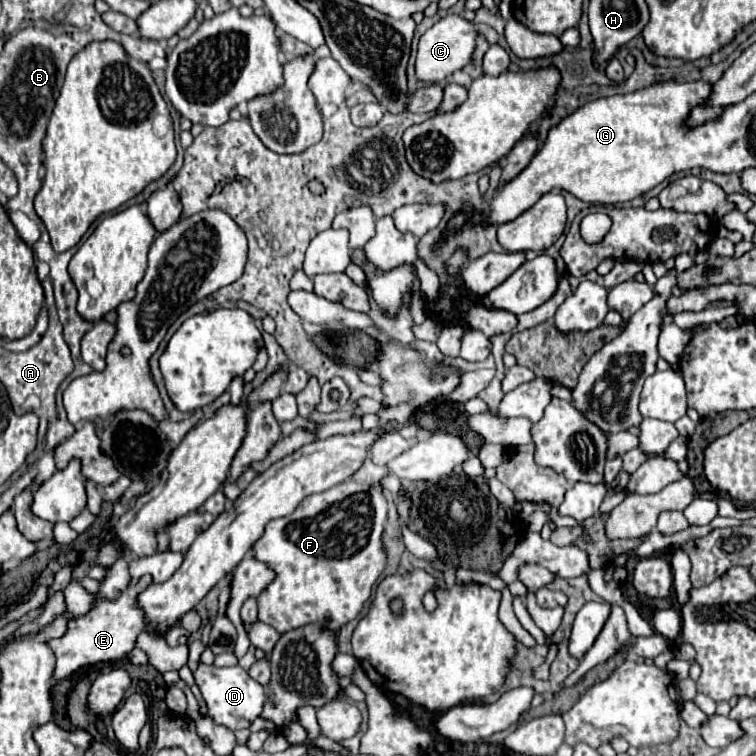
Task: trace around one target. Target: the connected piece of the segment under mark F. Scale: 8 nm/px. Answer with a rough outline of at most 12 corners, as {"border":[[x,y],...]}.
{"border":[[353,479],[269,521],[279,633],[355,619],[385,569],[383,491]]}

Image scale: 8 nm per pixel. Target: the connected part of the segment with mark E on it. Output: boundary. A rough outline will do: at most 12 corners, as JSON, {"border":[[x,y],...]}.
{"border":[[143,575],[117,601],[69,623],[51,641],[55,679],[123,659],[145,631],[137,595]]}

